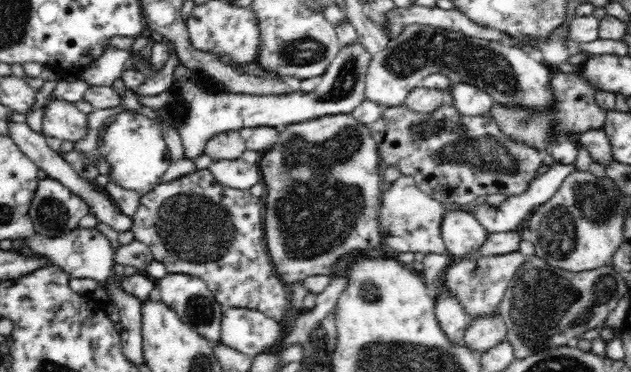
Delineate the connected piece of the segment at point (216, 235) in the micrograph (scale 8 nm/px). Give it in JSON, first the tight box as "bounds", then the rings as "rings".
{"bounds":[131,168,292,326],"rings":[[[207,168],[160,182],[151,192],[141,196],[131,217],[132,231],[136,240],[150,247],[154,260],[162,262],[169,274],[200,277],[223,308],[252,309],[288,326],[292,319],[289,313],[292,293],[275,272],[265,244],[264,208],[262,198],[252,195],[250,190],[222,187]]]}

